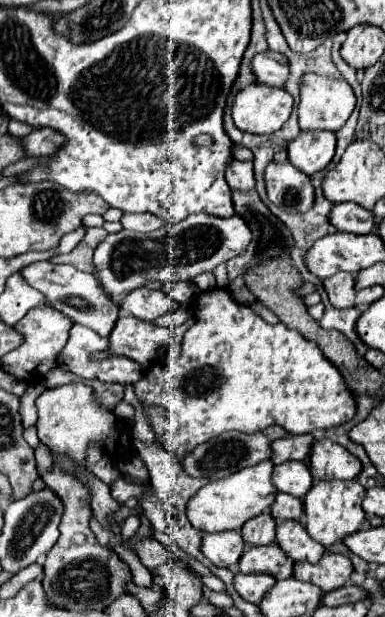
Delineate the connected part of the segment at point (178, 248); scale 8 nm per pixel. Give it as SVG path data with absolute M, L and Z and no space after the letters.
M196 213L176 225L166 225L150 233L112 233L94 251L94 277L104 293L116 301L128 289L138 289L146 281L190 281L204 271L212 271L216 265L240 255L252 233L244 225L242 217L214 217L208 213Z

